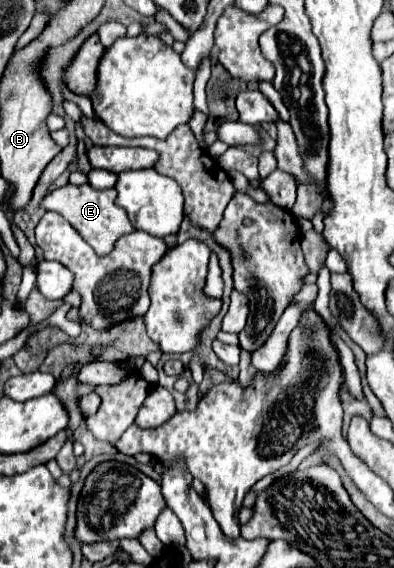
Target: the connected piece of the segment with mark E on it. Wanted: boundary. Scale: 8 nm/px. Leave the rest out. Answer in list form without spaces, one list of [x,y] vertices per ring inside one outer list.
[[[67,184],[63,188],[57,188],[57,190],[49,192],[43,198],[41,206],[45,210],[59,212],[63,218],[67,218],[69,224],[81,234],[81,238],[99,256],[105,256],[105,254],[109,254],[113,250],[113,246],[119,240],[119,236],[135,230],[135,226],[131,224],[127,212],[123,212],[123,208],[119,208],[115,204],[115,198],[117,198],[117,192],[113,188],[111,190],[95,190],[89,184],[83,184],[83,186],[71,186],[71,184]]]

